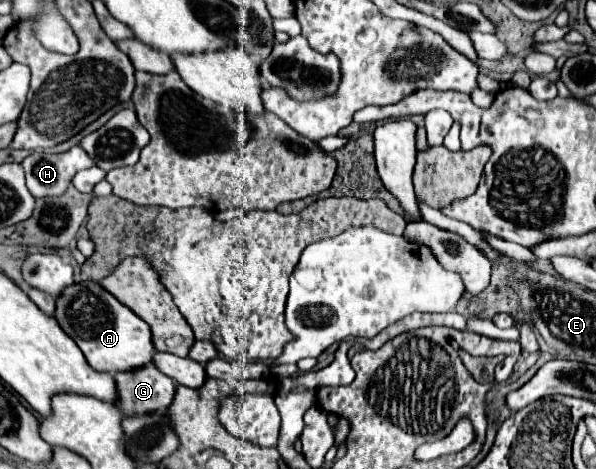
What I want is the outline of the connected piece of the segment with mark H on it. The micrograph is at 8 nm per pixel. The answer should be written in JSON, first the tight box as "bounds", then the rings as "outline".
{"bounds":[21,146,93,198],"outline":[[[75,146],[63,154],[33,152],[21,166],[25,168],[27,188],[35,198],[57,198],[65,194],[79,170],[93,166],[93,160],[81,146]]]}

